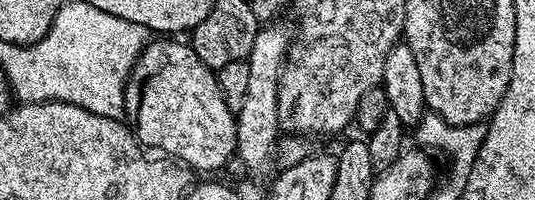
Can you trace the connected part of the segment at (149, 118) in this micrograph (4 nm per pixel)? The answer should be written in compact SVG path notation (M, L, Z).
M174 36L157 40L147 42L126 82L126 118L134 136L143 147L163 150L163 155L185 164L191 171L218 170L235 157L238 148L235 111L224 104L217 73L205 66L190 44L178 42L182 40Z

